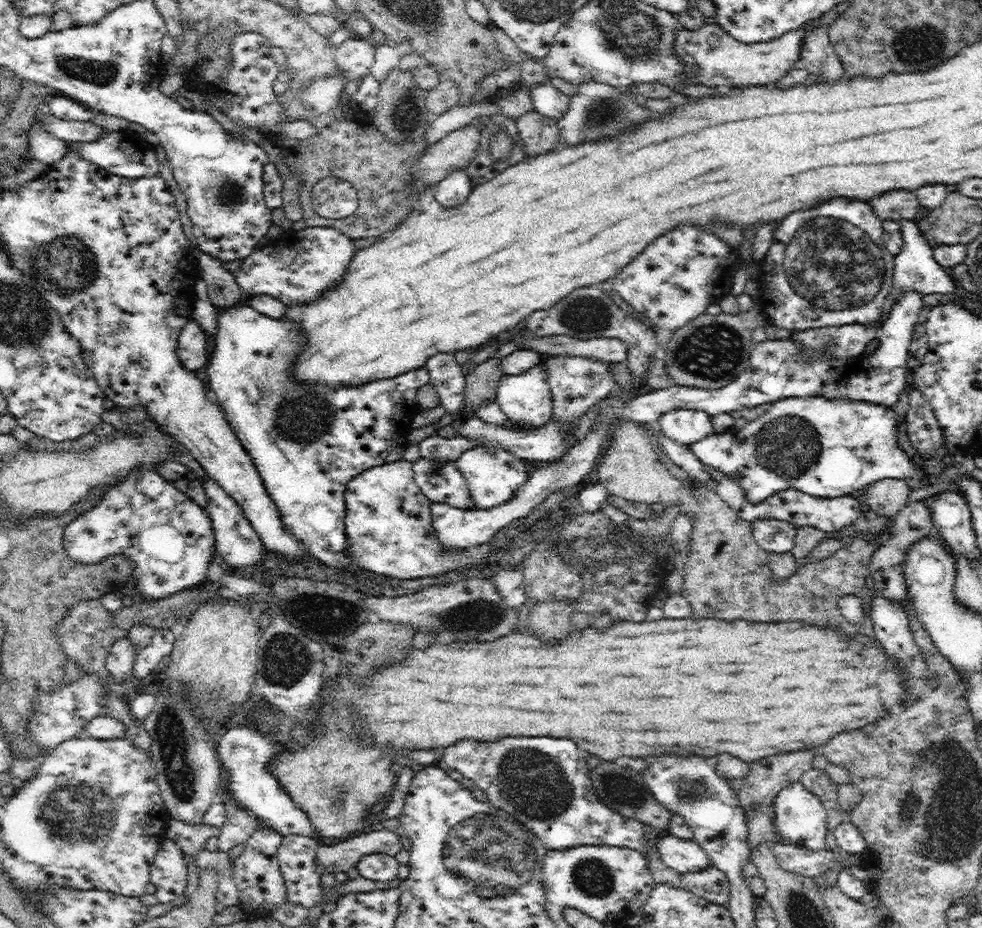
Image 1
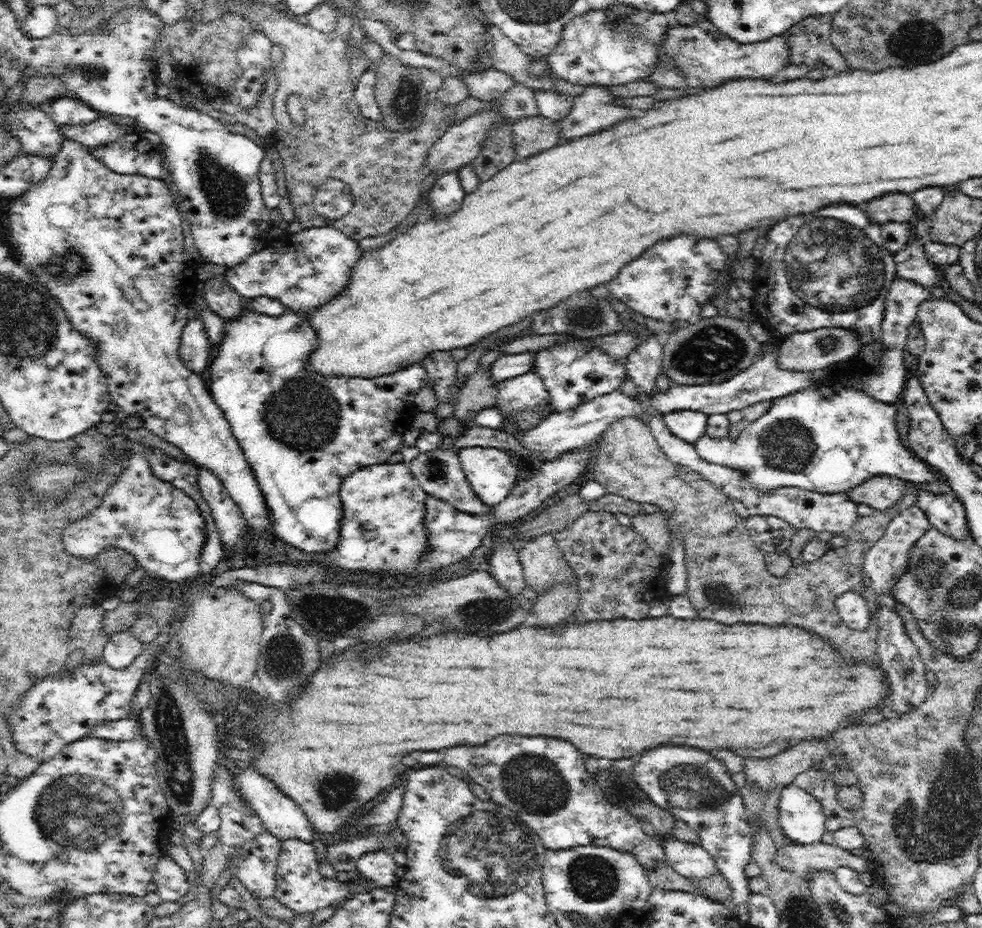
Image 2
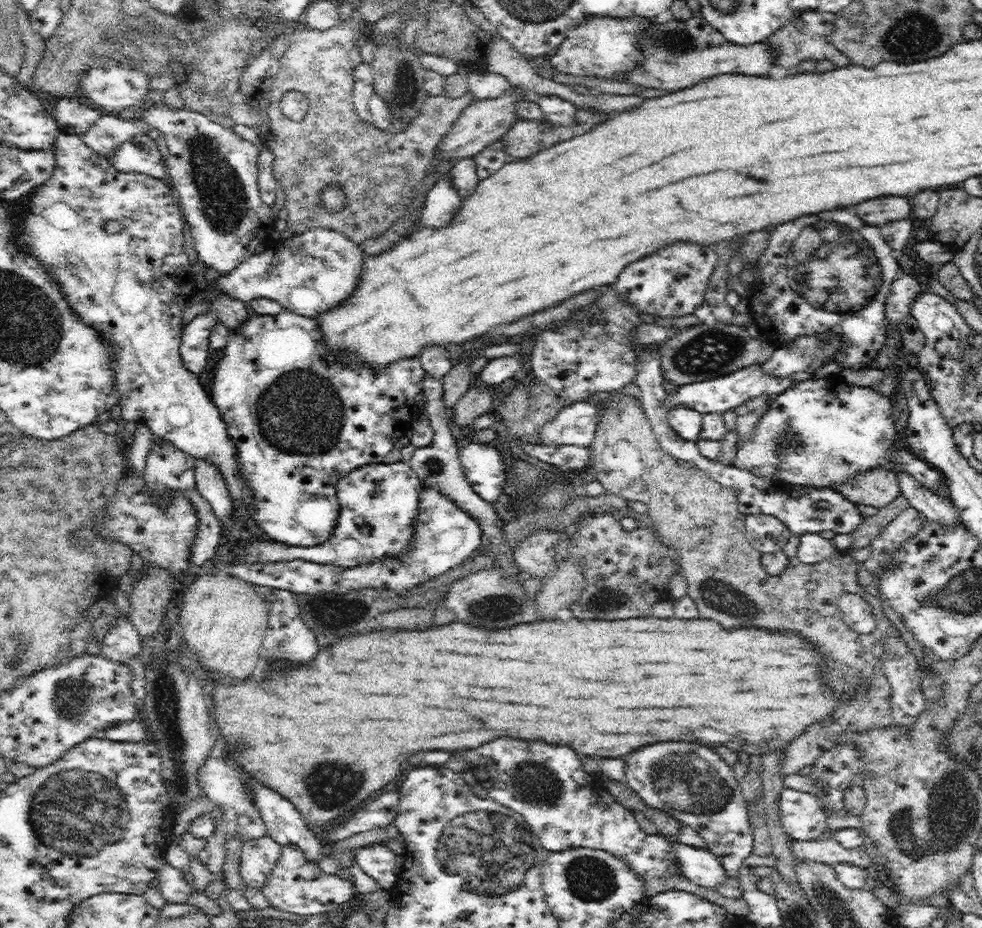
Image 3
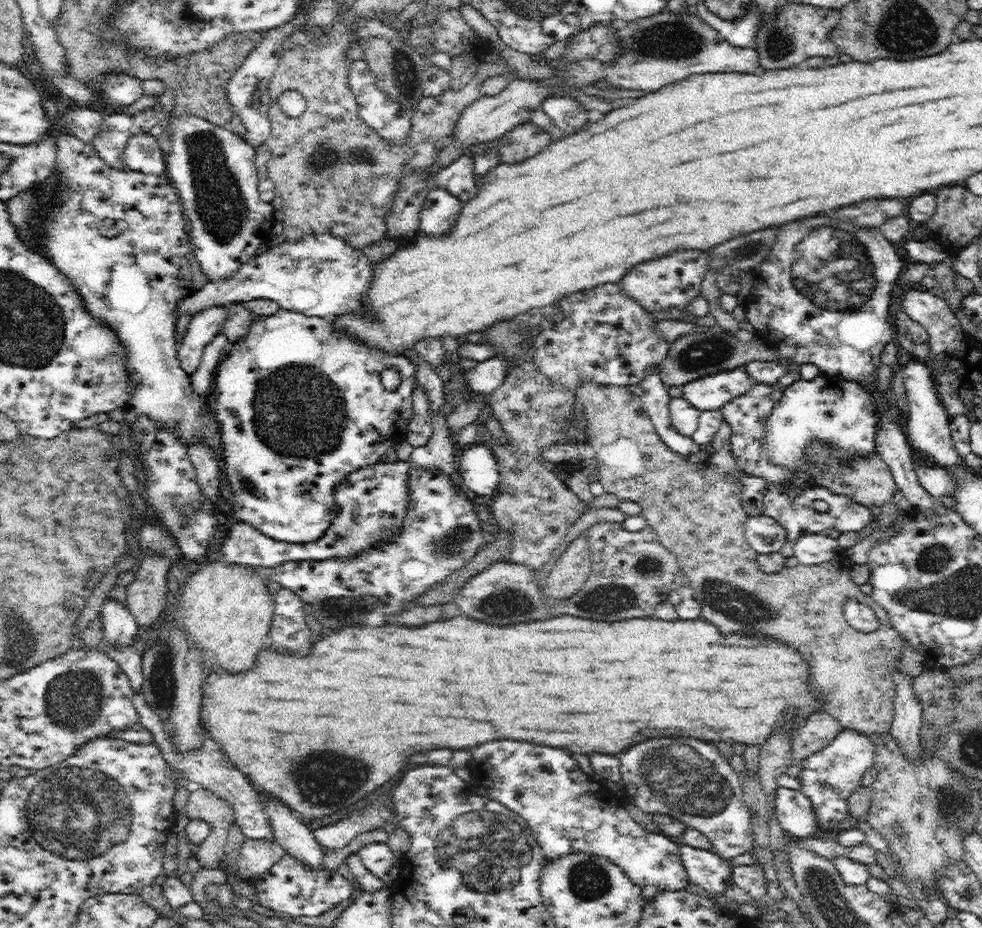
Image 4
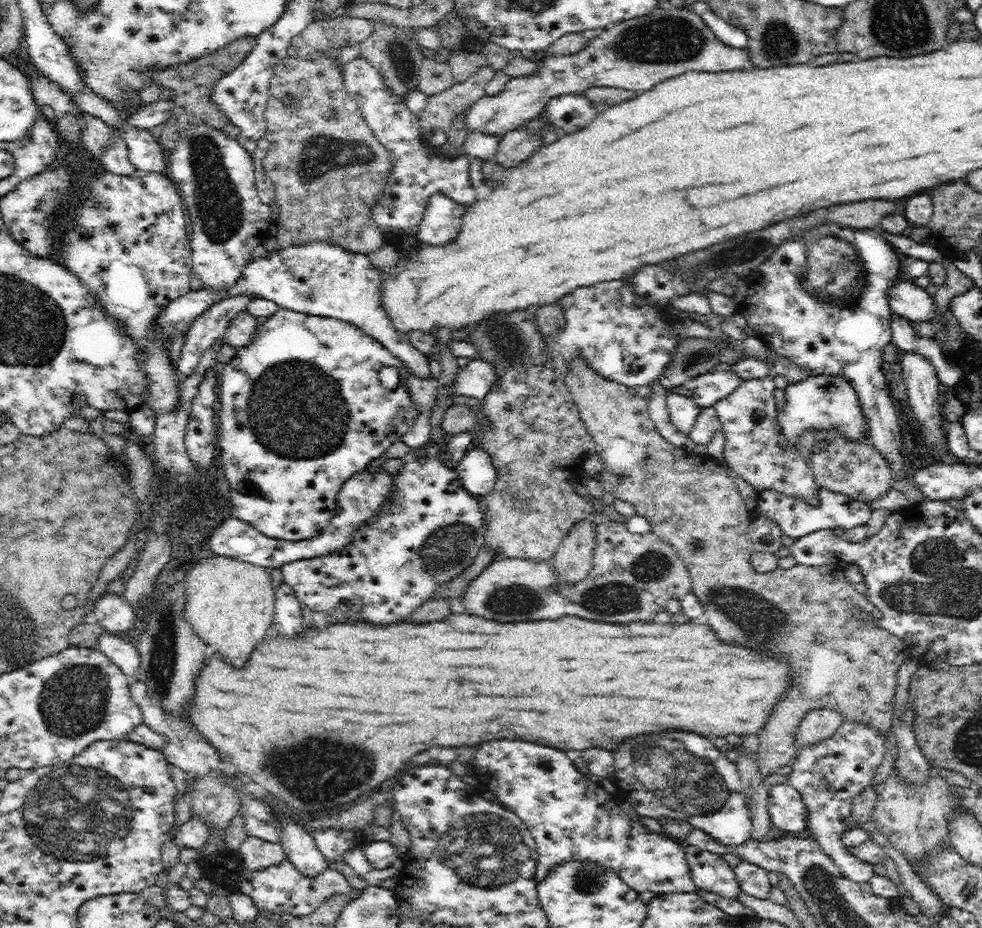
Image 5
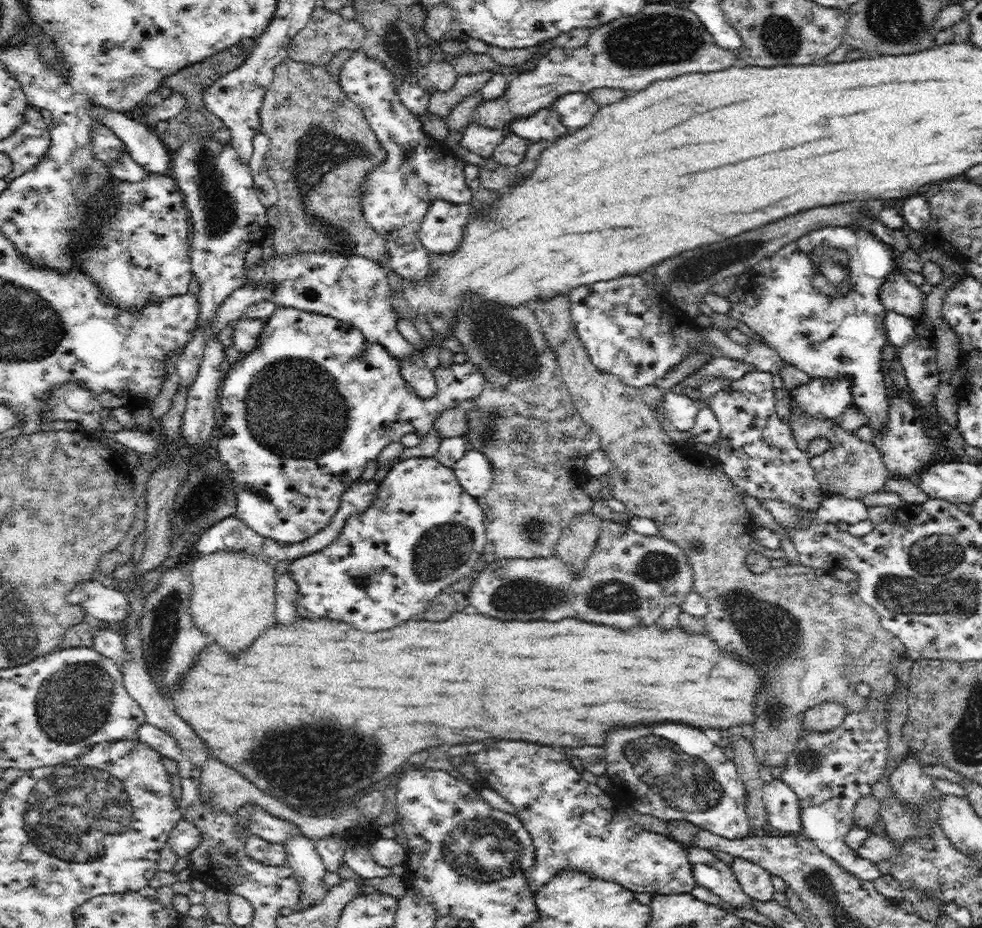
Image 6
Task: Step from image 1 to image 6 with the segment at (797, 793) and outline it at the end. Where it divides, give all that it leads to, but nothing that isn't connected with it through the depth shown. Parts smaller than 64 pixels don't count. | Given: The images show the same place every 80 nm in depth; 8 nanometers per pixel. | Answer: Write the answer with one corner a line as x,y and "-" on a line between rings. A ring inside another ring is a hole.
769,778
763,790
764,808
770,826
787,834
801,832
800,801
782,779

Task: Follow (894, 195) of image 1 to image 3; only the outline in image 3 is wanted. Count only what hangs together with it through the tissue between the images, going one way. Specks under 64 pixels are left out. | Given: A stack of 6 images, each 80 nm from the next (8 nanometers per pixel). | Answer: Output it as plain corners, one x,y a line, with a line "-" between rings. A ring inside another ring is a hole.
886,196
886,198
866,200
854,206
854,210
866,225
880,226
892,220
908,218
912,212
912,206
904,196

